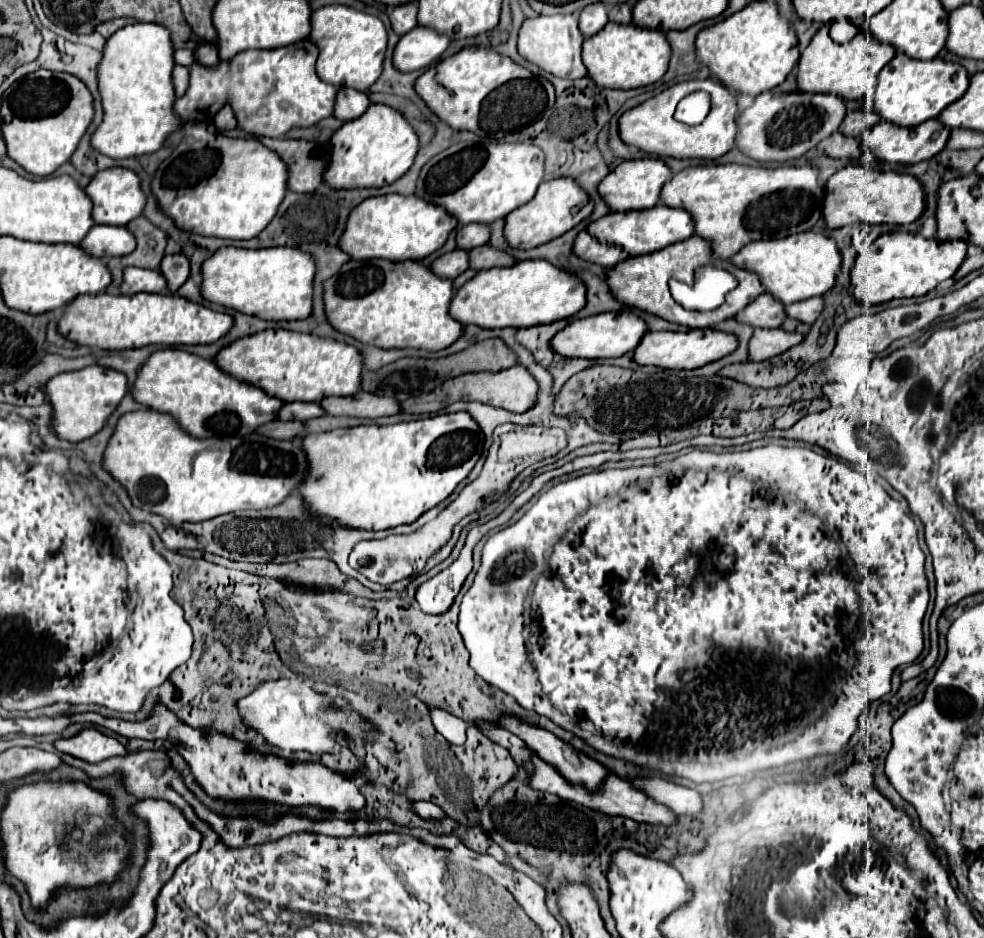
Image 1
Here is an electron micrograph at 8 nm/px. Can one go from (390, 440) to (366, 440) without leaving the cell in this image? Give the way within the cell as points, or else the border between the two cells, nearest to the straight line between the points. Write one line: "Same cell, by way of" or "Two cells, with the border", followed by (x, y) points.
Same cell, by way of (384, 446)

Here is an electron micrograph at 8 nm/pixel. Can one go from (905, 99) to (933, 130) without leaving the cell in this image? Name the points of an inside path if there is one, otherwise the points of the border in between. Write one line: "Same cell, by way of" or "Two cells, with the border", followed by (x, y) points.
Two cells, with the border (882, 119), (905, 128), (913, 128), (913, 126), (918, 126), (923, 122), (938, 119)

